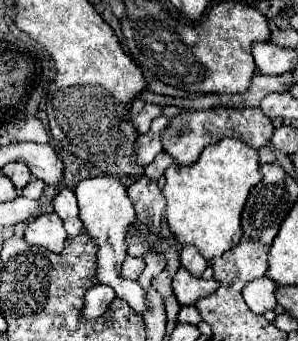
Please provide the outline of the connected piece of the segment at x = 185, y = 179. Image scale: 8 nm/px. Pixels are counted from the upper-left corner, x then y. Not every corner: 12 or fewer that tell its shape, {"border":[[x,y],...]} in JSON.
{"border":[[227,137],[165,171],[165,219],[211,261],[241,241],[259,153]]}

